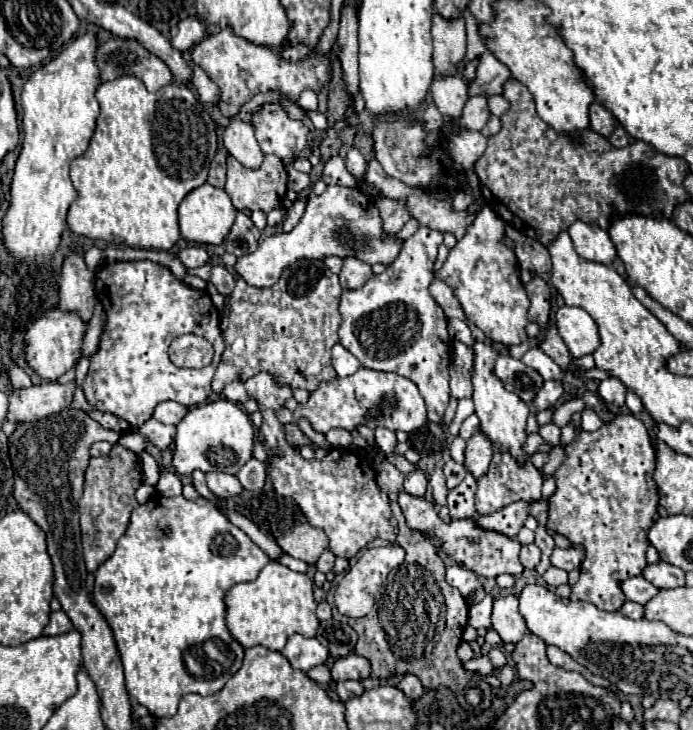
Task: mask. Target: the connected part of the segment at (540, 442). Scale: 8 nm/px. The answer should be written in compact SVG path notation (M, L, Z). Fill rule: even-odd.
M534 433L534 435L528 435L528 437L526 437L526 445L522 445L522 449L526 449L528 455L534 455L534 453L538 453L538 451L550 453L550 451L552 451L552 445L548 445L538 433Z

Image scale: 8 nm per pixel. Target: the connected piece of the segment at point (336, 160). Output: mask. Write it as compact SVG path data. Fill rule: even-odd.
M334 155L326 161L322 179L326 181L326 185L344 185L344 187L354 187L356 185L356 179L346 171L344 159L340 155Z

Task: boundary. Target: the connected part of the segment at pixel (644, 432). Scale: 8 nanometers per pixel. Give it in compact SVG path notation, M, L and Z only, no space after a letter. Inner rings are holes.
M618 413L610 425L594 433L582 431L568 447L566 461L556 469L558 487L548 499L546 527L562 533L584 549L580 579L572 587L572 601L586 599L602 611L618 611L624 603L620 583L646 569L648 529L658 507L654 483L656 451L648 429L634 415Z

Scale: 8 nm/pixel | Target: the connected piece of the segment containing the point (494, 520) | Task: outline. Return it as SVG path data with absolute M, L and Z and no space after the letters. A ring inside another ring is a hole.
M516 501L488 517L478 515L476 523L484 529L492 529L492 531L504 533L508 537L516 537L518 531L524 527L524 521L528 515L530 515L530 505L526 501Z

